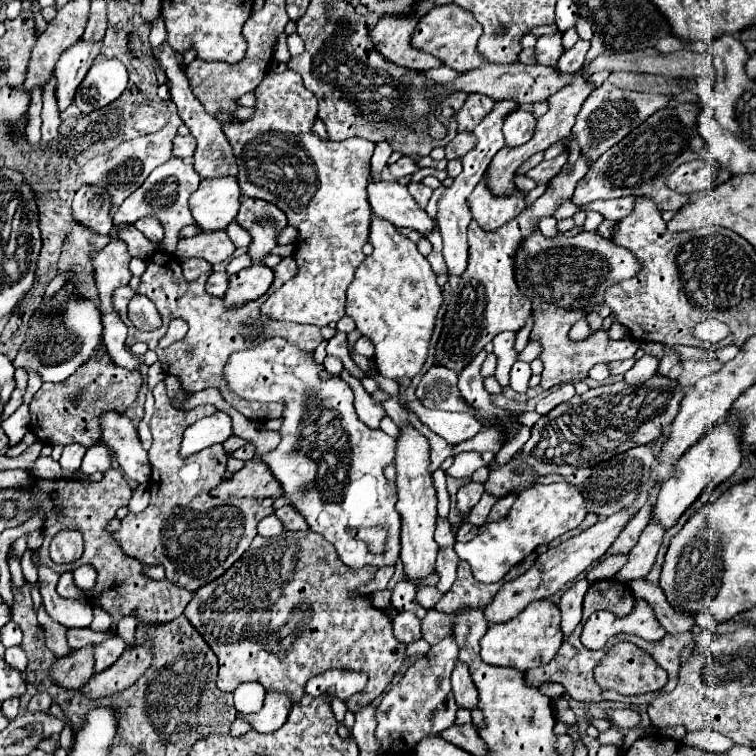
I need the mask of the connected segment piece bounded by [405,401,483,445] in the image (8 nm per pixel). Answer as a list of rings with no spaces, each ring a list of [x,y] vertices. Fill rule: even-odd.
[[[419,401],[405,403],[417,417],[437,435],[443,437],[449,445],[457,445],[465,439],[475,437],[481,431],[481,423],[472,415],[457,412],[446,412],[438,409],[429,409]]]

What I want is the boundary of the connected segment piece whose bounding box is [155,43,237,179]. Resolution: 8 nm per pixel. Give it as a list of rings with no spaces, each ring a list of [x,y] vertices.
[[[169,43],[161,45],[161,49],[155,49],[157,61],[161,63],[161,67],[165,69],[165,75],[169,79],[169,89],[171,89],[171,101],[177,105],[177,113],[183,119],[183,123],[189,127],[191,135],[197,139],[197,149],[195,149],[195,171],[207,179],[207,177],[221,177],[221,175],[237,175],[237,163],[231,151],[231,145],[223,133],[223,123],[217,121],[213,115],[205,113],[203,105],[199,103],[199,99],[193,95],[191,87],[189,87],[189,79],[183,73],[183,55],[173,53],[173,49],[169,49]]]

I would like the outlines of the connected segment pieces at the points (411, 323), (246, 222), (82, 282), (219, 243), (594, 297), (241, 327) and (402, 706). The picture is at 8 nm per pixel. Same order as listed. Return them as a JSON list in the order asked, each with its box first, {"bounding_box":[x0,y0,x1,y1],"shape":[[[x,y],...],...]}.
[{"bounding_box":[345,217,443,381],"shape":[[[373,217],[369,243],[373,245],[373,253],[355,271],[355,279],[347,289],[345,311],[353,317],[357,331],[375,345],[373,363],[377,371],[393,381],[411,379],[427,361],[443,293],[429,261],[417,251],[411,239],[395,231],[393,223]]]},{"bounding_box":[235,199,287,263],"shape":[[[243,199],[235,221],[249,231],[251,245],[247,247],[247,255],[253,263],[263,263],[263,259],[277,247],[277,237],[287,227],[287,217],[273,203],[261,199]]]},{"bounding_box":[59,221,109,307],"shape":[[[77,221],[71,223],[71,231],[63,243],[63,251],[59,257],[59,273],[69,273],[69,279],[65,281],[63,289],[69,289],[71,297],[85,297],[89,301],[95,301],[95,305],[99,307],[101,303],[97,301],[97,287],[93,285],[93,253],[97,253],[97,249],[103,249],[109,243],[108,235],[99,235],[93,233],[91,229],[85,229],[85,225],[77,225]]]},{"bounding_box":[175,231,235,265],"shape":[[[217,231],[217,233],[199,233],[189,239],[185,239],[185,237],[179,239],[175,255],[179,259],[199,257],[199,259],[205,259],[211,265],[215,265],[215,263],[229,259],[233,255],[233,251],[235,251],[235,245],[227,237],[227,233]]]},{"bounding_box":[515,231,639,389],"shape":[[[581,231],[575,237],[557,235],[553,239],[535,233],[525,239],[515,257],[515,277],[521,285],[521,293],[531,297],[535,325],[531,339],[543,343],[543,373],[541,387],[549,389],[567,381],[583,381],[589,369],[597,363],[607,363],[611,359],[629,359],[635,355],[635,339],[611,340],[607,332],[598,330],[581,341],[569,339],[569,329],[583,313],[591,313],[605,301],[605,289],[617,281],[629,279],[639,271],[639,263],[627,249],[613,245],[613,241],[603,239],[597,231]]]},{"bounding_box":[139,251,323,421],"shape":[[[159,251],[159,253],[153,253],[147,261],[149,263],[143,273],[143,289],[139,289],[139,293],[149,297],[155,303],[161,315],[163,327],[173,317],[181,317],[189,323],[189,337],[183,337],[179,343],[164,349],[155,347],[158,360],[163,365],[163,371],[169,375],[177,375],[183,381],[183,387],[187,391],[201,391],[207,387],[219,389],[221,397],[239,413],[243,413],[247,419],[267,421],[273,417],[281,417],[283,413],[281,403],[249,403],[233,395],[223,381],[223,375],[221,375],[223,365],[233,351],[261,345],[261,341],[267,341],[269,337],[285,337],[291,345],[297,345],[299,349],[313,353],[317,345],[323,341],[319,329],[315,325],[303,325],[303,323],[291,323],[291,321],[285,323],[285,321],[273,321],[271,317],[261,317],[261,305],[267,299],[267,295],[247,303],[245,307],[225,307],[223,299],[209,297],[209,293],[205,293],[205,283],[210,274],[201,275],[199,283],[187,283],[175,255]]]},{"bounding_box":[377,635,459,755],"shape":[[[453,635],[445,637],[433,645],[423,659],[415,661],[401,681],[383,695],[377,707],[377,739],[381,741],[381,751],[393,751],[395,755],[409,753],[423,737],[439,735],[455,723],[457,703],[451,691],[451,671],[457,661],[457,651],[459,647],[453,641]]]}]

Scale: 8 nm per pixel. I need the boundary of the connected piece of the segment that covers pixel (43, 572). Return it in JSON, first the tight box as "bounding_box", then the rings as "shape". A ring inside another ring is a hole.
{"bounding_box":[39,567,93,628],"shape":[[[39,567],[39,583],[41,583],[42,605],[54,621],[66,628],[87,628],[93,619],[92,607],[87,601],[71,601],[63,599],[57,591],[59,573],[51,569]]]}

